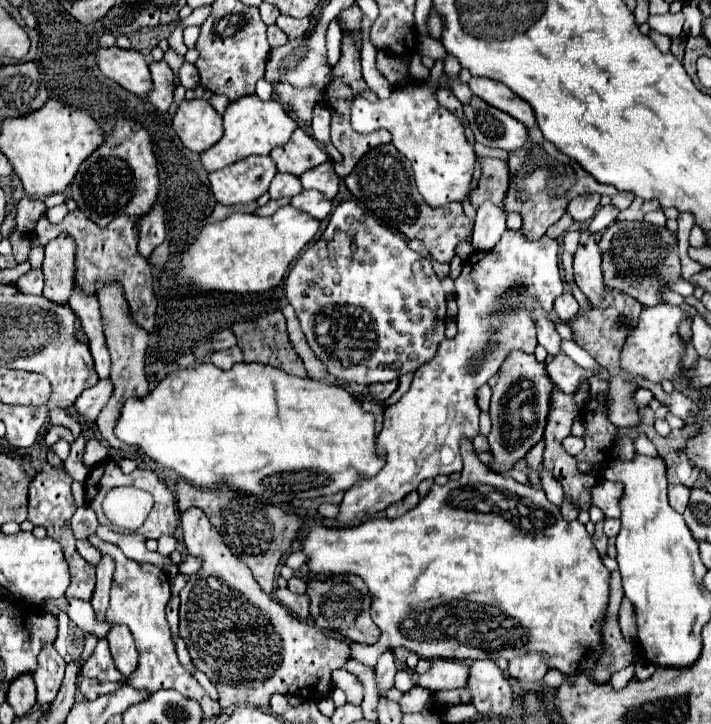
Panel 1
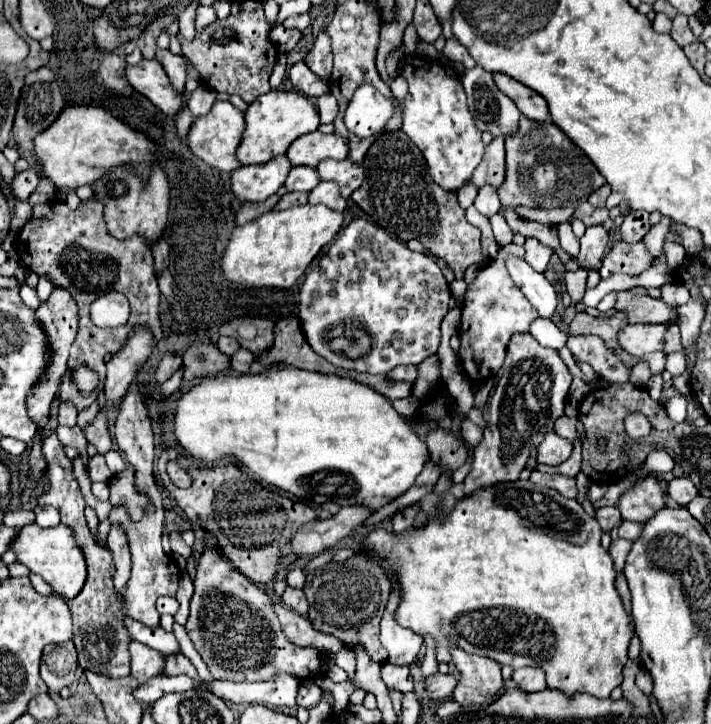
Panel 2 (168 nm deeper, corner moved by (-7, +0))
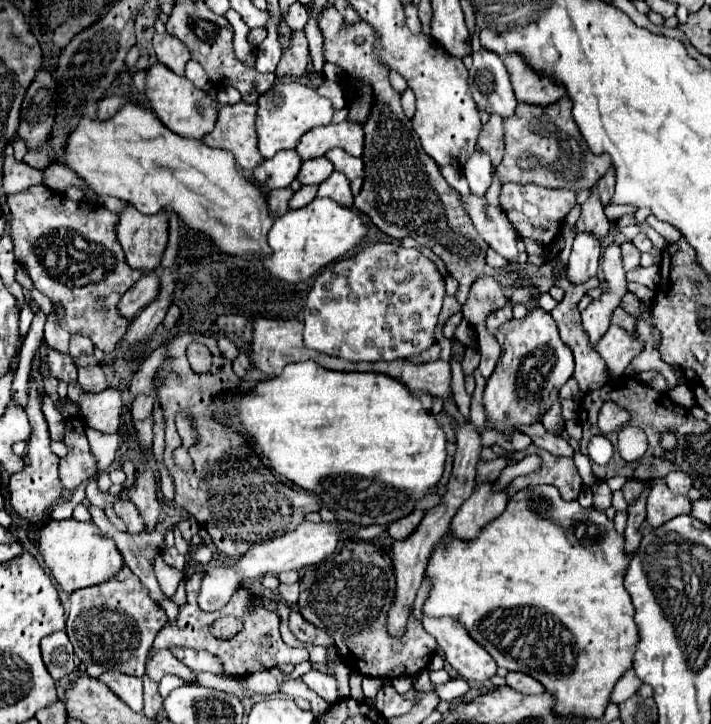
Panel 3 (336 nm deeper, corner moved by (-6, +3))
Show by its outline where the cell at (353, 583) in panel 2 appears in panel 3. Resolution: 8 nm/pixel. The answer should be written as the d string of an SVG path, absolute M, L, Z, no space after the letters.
M345 538L343 548L333 554L333 558L307 568L305 576L301 578L301 596L297 602L299 612L305 620L309 620L313 626L325 630L335 640L335 650L339 658L351 668L361 672L363 676L371 678L399 678L399 676L417 676L427 668L435 654L435 638L427 634L419 620L413 618L413 614L407 620L407 630L401 638L393 638L387 632L387 612L395 600L395 570L393 560L387 552L377 548L373 542Z

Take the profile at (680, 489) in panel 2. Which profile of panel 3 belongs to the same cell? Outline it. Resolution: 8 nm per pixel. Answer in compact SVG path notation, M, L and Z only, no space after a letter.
M669 472L665 476L665 482L671 488L671 492L675 492L675 494L687 494L689 488L693 486L691 476L687 476L685 472Z

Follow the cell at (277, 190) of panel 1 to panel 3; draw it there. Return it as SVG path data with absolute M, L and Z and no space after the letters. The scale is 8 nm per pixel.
M323 156L323 158L303 162L297 180L301 184L321 184L323 180L327 180L331 176L331 172L333 172L333 164L331 164L331 160L327 160Z

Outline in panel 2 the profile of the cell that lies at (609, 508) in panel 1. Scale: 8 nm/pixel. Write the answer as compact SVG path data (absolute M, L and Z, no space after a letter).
M654 477L638 479L630 489L626 489L620 495L620 499L616 503L622 519L640 521L640 523L644 523L644 519L650 519L656 513L656 509L660 509L664 505L666 505L664 495Z

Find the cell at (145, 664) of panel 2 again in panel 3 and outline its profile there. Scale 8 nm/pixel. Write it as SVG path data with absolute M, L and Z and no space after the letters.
M169 650L157 652L151 660L147 660L147 676L155 682L159 682L165 674L175 674L187 684L195 684L197 674L189 670L185 664L181 664Z

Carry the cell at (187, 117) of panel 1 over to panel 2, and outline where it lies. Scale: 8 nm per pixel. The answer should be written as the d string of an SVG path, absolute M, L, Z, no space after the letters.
M216 101L208 115L196 117L190 133L188 133L188 145L196 157L200 157L204 163L218 171L234 171L240 163L236 163L236 147L244 133L244 113L238 111L230 101Z

